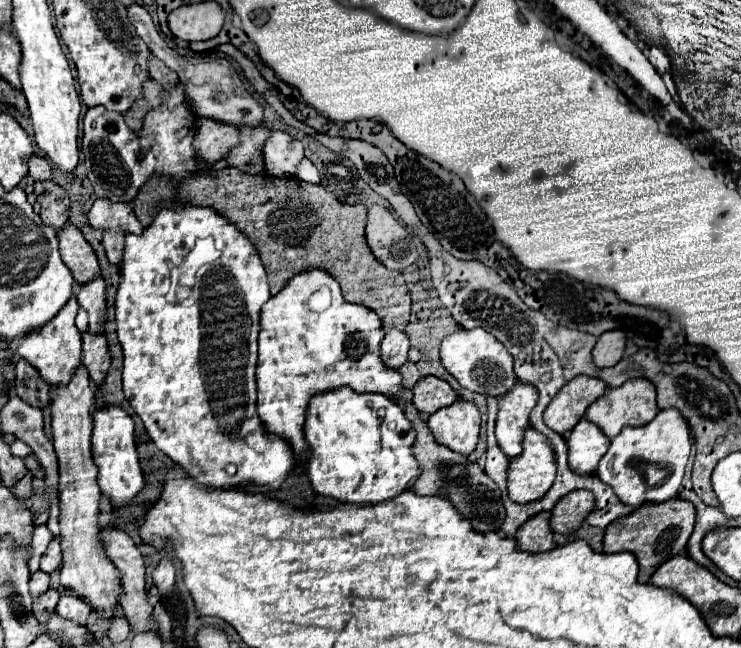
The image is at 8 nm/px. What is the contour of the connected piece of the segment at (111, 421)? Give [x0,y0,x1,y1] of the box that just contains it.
[92,406,144,508]

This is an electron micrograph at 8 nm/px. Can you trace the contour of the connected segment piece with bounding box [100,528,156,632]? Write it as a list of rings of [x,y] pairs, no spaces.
[[[102,528],[100,530],[100,542],[104,544],[106,556],[108,560],[114,562],[114,566],[120,570],[122,576],[122,588],[124,588],[124,596],[120,598],[120,606],[130,622],[130,626],[134,628],[134,632],[144,632],[144,630],[156,630],[150,614],[152,614],[152,604],[146,600],[146,582],[144,582],[144,562],[142,562],[142,554],[138,550],[138,546],[134,544],[134,540],[118,530],[118,528]]]

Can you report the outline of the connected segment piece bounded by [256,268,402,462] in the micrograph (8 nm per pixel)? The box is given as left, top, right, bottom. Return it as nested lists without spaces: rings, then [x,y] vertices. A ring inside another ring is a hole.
[[[312,268],[306,272],[296,274],[286,282],[286,286],[274,294],[260,310],[260,336],[258,336],[258,368],[256,368],[256,384],[258,384],[258,414],[264,422],[264,426],[278,434],[280,438],[286,438],[298,462],[304,458],[304,434],[300,432],[304,424],[304,408],[308,406],[308,400],[316,392],[350,386],[356,392],[380,392],[386,396],[400,394],[400,374],[396,370],[390,370],[382,364],[380,358],[380,340],[384,338],[382,332],[382,320],[378,314],[366,306],[350,304],[342,298],[338,282],[320,268]],[[310,296],[330,296],[328,306],[322,312],[312,312],[306,304]]]

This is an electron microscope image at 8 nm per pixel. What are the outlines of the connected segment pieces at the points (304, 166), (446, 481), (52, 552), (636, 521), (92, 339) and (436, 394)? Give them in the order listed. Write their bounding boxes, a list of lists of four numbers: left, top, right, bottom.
[[296,158,320,182],[412,420,504,532],[40,538,62,572],[604,498,696,584],[82,330,110,384],[412,376,458,414]]

